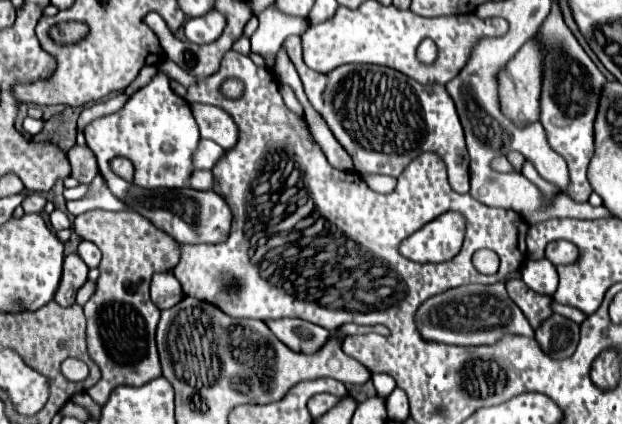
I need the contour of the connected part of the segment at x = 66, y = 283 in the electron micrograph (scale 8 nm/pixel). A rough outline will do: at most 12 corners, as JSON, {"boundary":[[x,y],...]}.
{"boundary":[[78,254],[64,258],[62,280],[54,300],[72,306],[88,280],[90,268]]}

